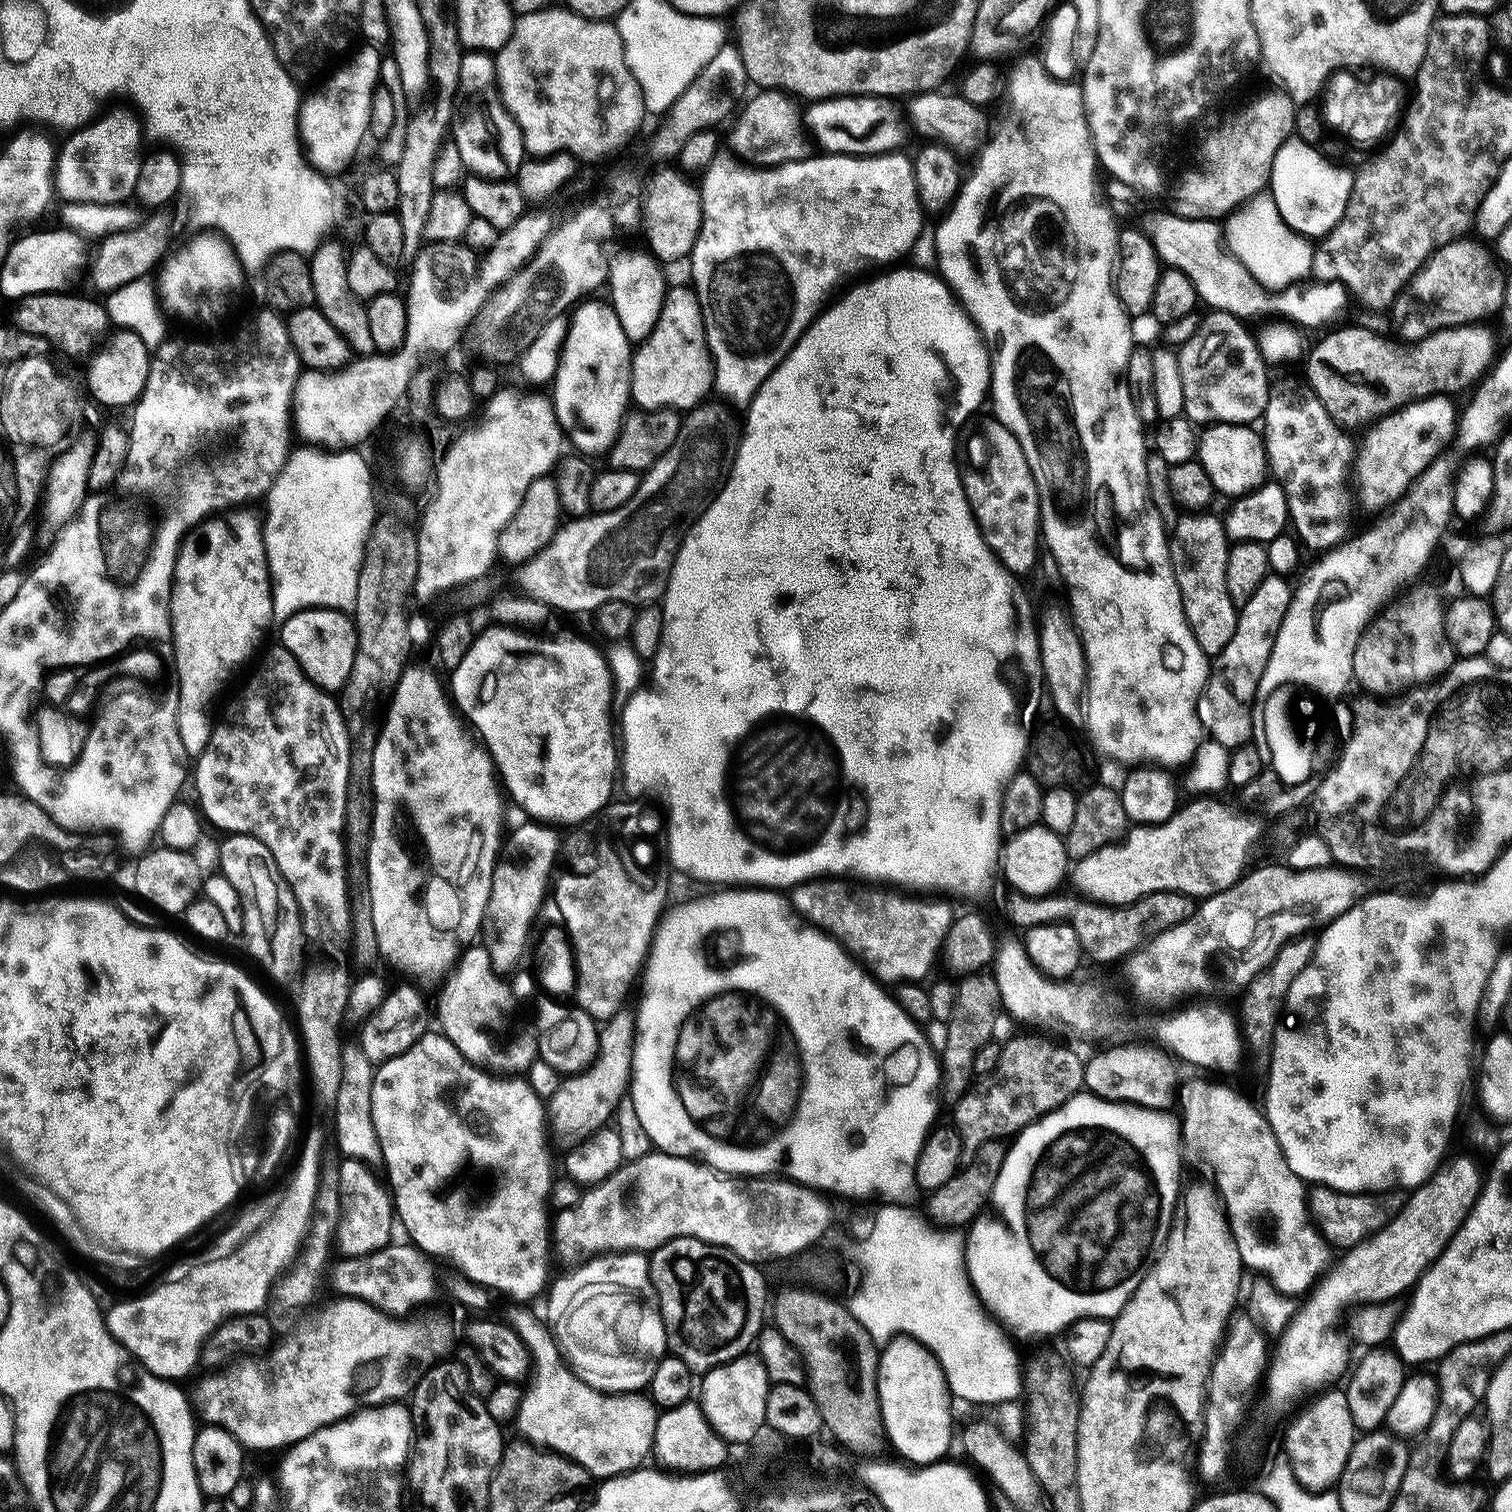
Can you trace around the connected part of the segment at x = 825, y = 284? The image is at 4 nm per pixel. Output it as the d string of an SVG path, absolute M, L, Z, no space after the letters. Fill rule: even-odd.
M717 154L717 155L716 155L716 156L715 156L715 157L714 157L714 158L713 158L713 159L712 159L712 164L711 164L711 166L710 166L710 167L709 167L709 168L705 168L705 169L704 169L704 171L703 171L703 173L702 173L702 179L704 179L704 181L702 181L702 182L701 182L701 181L699 181L699 184L698 184L698 187L699 187L699 189L700 189L700 205L701 205L701 206L702 206L702 210L703 210L703 211L704 211L704 217L703 217L703 218L702 218L702 222L701 222L701 223L700 223L700 233L699 233L699 234L698 234L698 238L697 238L697 239L696 239L696 241L695 241L695 242L694 242L694 246L693 246L693 247L692 247L692 255L691 255L691 260L692 260L692 278L691 278L691 281L690 281L690 284L691 284L691 287L692 287L692 288L693 288L693 289L694 289L694 291L695 291L695 294L696 294L696 297L697 297L697 298L698 298L698 302L699 302L699 303L700 303L700 309L701 309L701 310L702 310L702 318L703 318L703 319L704 319L704 333L705 333L705 334L706 334L706 342L707 342L707 343L708 343L708 349L710 349L710 351L712 351L712 366L713 366L713 369L714 369L714 388L715 388L715 391L716 391L716 392L717 392L717 393L718 393L718 392L719 392L719 391L720 391L720 392L721 392L721 394L722 394L722 395L724 395L724 396L726 396L726 397L727 397L727 398L728 398L728 399L730 399L730 400L733 400L733 402L734 402L734 403L736 403L736 404L741 404L741 406L744 406L744 405L747 405L747 404L748 404L748 403L749 403L749 401L751 401L751 399L752 399L752 397L753 397L753 396L755 396L755 394L756 394L756 391L757 391L757 390L758 390L758 389L760 389L760 387L761 387L761 386L762 386L762 382L766 382L766 378L767 378L767 377L768 377L768 376L769 376L769 374L770 374L770 373L771 373L771 372L772 372L772 371L774 371L774 369L776 369L776 368L777 368L777 366L778 366L778 365L779 365L779 364L781 364L781 363L782 363L782 361L784 361L784 360L785 360L785 359L786 359L786 357L788 357L788 355L789 355L789 354L790 354L790 350L791 350L791 349L792 349L792 348L793 348L793 347L794 347L794 345L796 345L796 344L797 344L797 343L798 343L798 342L799 342L799 340L800 340L800 338L801 338L801 336L803 336L803 335L804 335L804 331L806 331L806 329L808 329L808 327L810 327L810 326L811 326L811 324L812 324L812 322L813 322L813 320L815 320L815 319L816 319L816 317L817 317L817 316L819 316L819 315L820 315L820 313L821 313L821 311L822 311L822 309L823 309L823 308L824 308L824 307L825 307L825 305L827 305L827 304L828 304L828 303L829 303L829 301L831 301L831 300L832 300L832 299L833 299L833 297L832 297L832 298L831 298L831 296L832 296L832 291L834 291L834 290L835 290L835 288L836 288L836 287L838 287L838 286L839 286L839 284L840 284L840 283L842 283L842 282L843 282L843 280L844 280L844 279L846 279L846 278L847 278L847 276L852 276L852 275L854 275L854 274L855 274L855 272L856 272L856 271L858 271L858 270L859 270L859 268L860 268L860 267L862 267L862 266L863 266L863 264L888 264L888 263L889 263L889 264L888 264L888 265L891 265L891 264L892 264L892 263L893 263L893 262L896 262L896 261L892 261L892 262L891 262L891 260L896 260L896 259L898 259L898 258L899 258L899 256L904 256L904 257L907 257L907 256L908 256L908 255L909 255L909 253L911 253L911 251L912 251L912 247L913 247L913 246L914 246L914 244L915 244L915 240L916 240L916 239L917 239L917 238L918 238L918 236L919 236L919 234L920 234L920 232L921 232L921 231L923 231L923 229L924 229L924 228L925 228L925 227L926 227L926 221L924 221L924 219L926 219L926 213L925 213L925 211L924 211L924 209L923 209L923 208L921 208L921 206L920 206L920 199L919 199L919 198L918 198L918 190L917 190L917 189L916 189L916 179L915 179L915 178L914 178L914 169L912 169L912 160L911 160L911 159L909 159L909 157L907 157L907 158L906 158L906 157L904 157L904 156L900 156L900 155L901 155L901 154L881 154L881 155L879 155L879 156L850 156L850 155L847 155L847 154L813 154L813 155L811 155L811 156L809 156L809 157L807 157L807 158L805 158L805 159L803 159L803 160L789 160L789 161L788 161L788 163L786 163L786 164L777 164L777 165L775 165L775 166L749 166L749 165L748 165L748 164L747 164L747 163L744 163L744 162L741 162L741 161L740 161L740 160L739 160L739 159L737 159L737 157L736 157L736 156L735 156L735 155L732 155L732 154L727 154L727 155L728 155L728 156L724 156L724 154Z

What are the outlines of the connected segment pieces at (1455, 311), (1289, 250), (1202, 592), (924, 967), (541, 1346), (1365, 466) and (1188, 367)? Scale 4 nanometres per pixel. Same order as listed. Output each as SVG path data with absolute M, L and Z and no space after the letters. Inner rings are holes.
M1457 238L1433 252L1428 262L1412 275L1412 281L1397 296L1390 309L1394 319L1413 316L1428 330L1439 330L1484 322L1487 316L1495 317L1499 313L1504 306L1505 269L1498 263L1491 247L1488 249L1486 245L1479 244L1484 243L1479 239L1468 239Z
M1261 194L1241 204L1235 212L1227 217L1222 228L1227 251L1238 257L1242 266L1262 287L1269 290L1289 288L1292 284L1303 281L1304 275L1312 272L1314 248L1309 237L1299 236L1288 226L1271 195Z
M1196 510L1181 515L1178 526L1170 529L1168 553L1182 598L1182 610L1194 634L1194 642L1198 642L1209 658L1215 658L1226 650L1226 642L1234 638L1238 606L1230 598L1230 590L1226 590L1226 558L1230 539L1225 532L1225 521L1210 513L1208 510Z
M844 878L803 880L801 884L792 885L790 899L793 910L799 916L803 916L808 923L839 942L848 951L848 955L855 956L867 971L888 986L920 982L925 979L923 976L931 970L932 963L935 960L937 963L944 939L954 919L954 911L952 912L950 905L940 901L943 899L921 898L916 894L905 894L900 890L885 890L880 886L869 886L864 882L849 882Z
M512 1306L502 1316L530 1353L530 1379L514 1421L523 1439L547 1446L551 1451L581 1464L589 1477L607 1478L634 1472L649 1459L656 1433L658 1409L640 1392L599 1392L586 1386L564 1362L551 1327L548 1328L528 1306Z
M1435 396L1405 404L1403 408L1389 410L1375 422L1369 423L1366 428L1368 433L1365 434L1361 444L1359 441L1354 455L1356 492L1360 495L1361 506L1376 512L1379 508L1387 509L1403 496L1407 496L1412 483L1431 466L1433 460L1437 459L1432 452L1437 456L1444 452L1444 449L1440 447L1440 436L1448 436L1448 428L1458 428L1457 405L1454 404L1448 408L1448 404L1444 404L1444 399L1438 400Z
M1215 310L1207 314L1194 335L1178 348L1184 415L1197 426L1251 425L1264 415L1270 389L1269 365L1259 350L1257 337L1248 333L1241 317Z

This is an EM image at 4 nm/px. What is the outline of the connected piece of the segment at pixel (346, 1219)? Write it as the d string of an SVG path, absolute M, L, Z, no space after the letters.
M340 1160L340 1221L336 1227L335 1247L341 1257L370 1255L393 1239L394 1201L389 1189L361 1160Z

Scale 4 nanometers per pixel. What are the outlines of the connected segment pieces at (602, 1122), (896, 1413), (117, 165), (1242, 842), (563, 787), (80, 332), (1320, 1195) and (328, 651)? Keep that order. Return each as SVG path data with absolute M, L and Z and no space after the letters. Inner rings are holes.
M621 1010L615 1012L609 1020L603 1021L599 1025L600 1033L600 1051L592 1067L585 1069L583 1072L569 1075L561 1079L558 1090L546 1102L546 1124L560 1140L572 1140L568 1142L579 1142L592 1136L595 1132L605 1127L608 1120L616 1112L616 1107L620 1104L620 1099L625 1099L626 1093L630 1088L632 1079L632 1046L636 1043L636 1017L631 1011Z
M903 1334L887 1341L878 1356L876 1389L880 1399L880 1417L884 1420L884 1434L889 1445L893 1444L908 1461L916 1466L943 1461L952 1444L953 1397L944 1381L944 1371L936 1357L924 1345Z
M131 111L107 112L91 124L75 129L69 135L72 137L61 148L59 145L58 155L54 160L54 188L59 195L61 192L65 196L65 201L106 204L110 200L108 192L118 191L120 184L135 186L138 182L138 170L142 159L141 121Z
M1192 798L1189 804L1177 807L1176 813L1166 822L1161 824L1153 824L1151 826L1132 826L1128 829L1127 836L1123 840L1102 846L1102 850L1098 850L1094 854L1090 854L1086 858L1075 861L1070 868L1070 884L1072 884L1077 893L1083 896L1089 902L1103 904L1105 906L1119 906L1121 904L1132 904L1136 900L1140 900L1143 896L1149 896L1155 892L1181 892L1193 898L1207 898L1218 894L1222 890L1226 890L1230 886L1234 886L1240 881L1241 876L1245 875L1248 862L1248 854L1252 850L1252 846L1260 838L1260 824L1252 816L1246 816L1244 813L1236 813L1228 804L1223 804L1220 798Z
M491 626L485 632L481 631L475 642L466 650L466 658L458 662L456 668L451 669L452 688L450 684L450 696L453 701L460 700L458 703L459 711L463 719L467 721L473 729L480 731L479 739L483 747L492 758L492 763L502 781L503 787L512 795L512 800L524 812L529 812L531 819L536 822L547 822L552 826L560 824L576 824L579 820L588 820L595 812L603 813L605 808L613 799L612 783L618 780L618 740L612 737L614 732L614 720L608 717L608 711L614 708L612 702L612 676L611 670L605 660L605 653L588 640L539 640L536 634L529 634L524 630L513 630L508 626ZM464 684L480 684L477 692L471 692L464 688Z
M39 292L36 296L25 296L13 307L16 309L12 312L11 327L29 332L31 336L43 336L53 349L61 348L68 356L87 357L105 335L104 324L109 323L107 307L94 300L79 300L76 296L64 295L68 294Z
M1316 1186L1307 1193L1310 1220L1329 1245L1347 1250L1368 1239L1373 1232L1382 1230L1402 1210L1406 1196L1403 1191L1389 1190L1379 1194L1339 1192L1333 1188Z
M305 606L301 612L295 612L289 619L283 621L280 627L279 643L302 666L302 670L324 692L329 694L339 693L344 683L350 678L350 670L354 666L354 654L356 653L356 621L347 612L339 611L335 608L317 608L315 606Z

